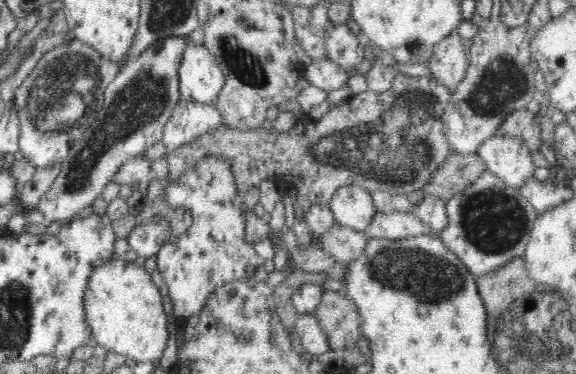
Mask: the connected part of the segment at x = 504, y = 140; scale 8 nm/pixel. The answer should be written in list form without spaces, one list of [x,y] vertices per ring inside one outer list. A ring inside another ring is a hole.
[[[496,133],[480,144],[477,153],[487,170],[507,186],[520,188],[534,176],[536,166],[531,159],[532,152],[513,135]]]

